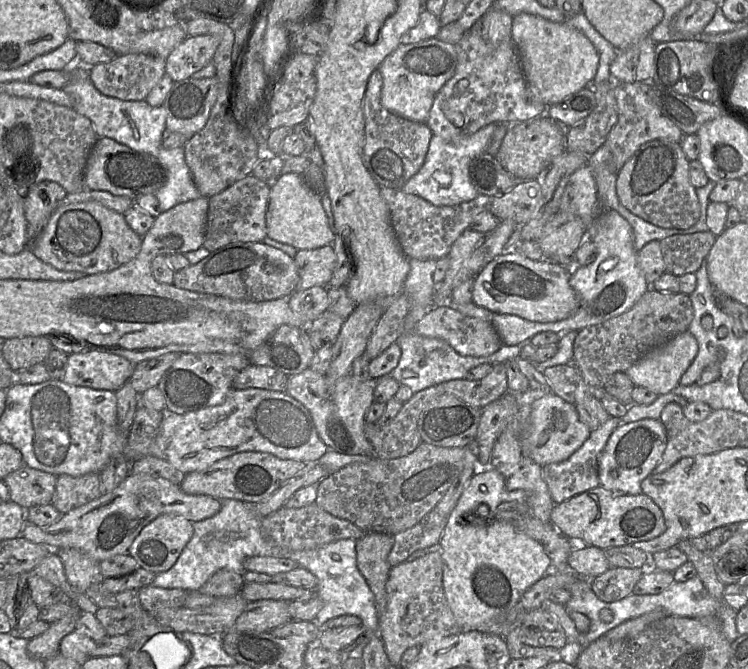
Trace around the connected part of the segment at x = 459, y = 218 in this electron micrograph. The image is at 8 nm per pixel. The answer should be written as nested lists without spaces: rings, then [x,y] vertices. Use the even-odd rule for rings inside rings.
[[[380,186],[380,194],[388,205],[391,224],[404,254],[408,258],[435,261],[448,255],[452,244],[470,228],[473,219],[488,210],[492,198],[479,194],[477,198],[458,205],[436,206],[417,195],[385,186]]]

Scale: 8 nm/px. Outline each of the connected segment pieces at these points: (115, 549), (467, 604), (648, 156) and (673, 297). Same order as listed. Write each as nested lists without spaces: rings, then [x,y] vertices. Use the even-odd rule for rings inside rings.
[[[129,474],[112,492],[61,514],[55,523],[46,526],[26,523],[21,536],[52,550],[73,548],[100,562],[118,554],[127,554],[141,530],[160,515],[176,515],[198,522],[213,517],[220,509],[221,501],[218,499],[186,494],[179,485],[163,478]]]
[[[490,466],[482,467],[478,469],[476,473],[471,477],[467,485],[465,486],[464,491],[462,492],[455,508],[452,510],[451,514],[446,519],[446,525],[444,527],[444,531],[441,539],[438,543],[438,549],[441,552],[442,560],[443,560],[443,590],[445,594],[445,598],[447,603],[456,619],[458,624],[460,625],[462,630],[474,630],[485,633],[492,633],[496,635],[500,635],[503,638],[516,626],[518,625],[533,625],[539,628],[543,628],[548,631],[560,630],[560,625],[557,618],[550,614],[549,612],[539,608],[536,608],[531,611],[523,612],[519,611],[519,600],[521,596],[526,592],[532,585],[542,579],[545,575],[547,575],[552,570],[551,560],[547,553],[545,552],[543,546],[534,540],[533,538],[527,536],[526,534],[520,532],[514,524],[511,522],[516,520],[520,516],[532,516],[528,514],[528,505],[527,505],[527,494],[523,490],[513,490],[509,491],[505,485],[505,479],[501,473]],[[485,504],[489,508],[489,517],[492,519],[490,522],[477,522],[475,518],[478,516],[474,516],[473,513],[477,510],[477,508],[481,505]]]
[[[668,139],[646,142],[617,173],[616,194],[620,204],[655,226],[690,228],[699,219],[700,205],[696,188],[689,180],[689,162],[680,143]]]
[[[649,288],[626,312],[579,330],[573,342],[574,365],[589,387],[601,388],[615,372],[626,372],[644,354],[688,330],[693,307],[688,295]]]

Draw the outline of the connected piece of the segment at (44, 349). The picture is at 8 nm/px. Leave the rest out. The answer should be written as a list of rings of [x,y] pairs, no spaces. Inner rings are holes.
[[[48,336],[18,337],[1,342],[1,357],[15,373],[43,363],[53,349]]]

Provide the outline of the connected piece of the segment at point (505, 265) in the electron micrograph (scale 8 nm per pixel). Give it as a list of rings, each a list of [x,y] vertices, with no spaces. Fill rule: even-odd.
[[[512,247],[485,265],[474,277],[472,302],[494,314],[511,314],[542,323],[560,321],[571,316],[579,304],[577,293],[569,285],[570,276],[565,267],[546,259],[531,260]]]

